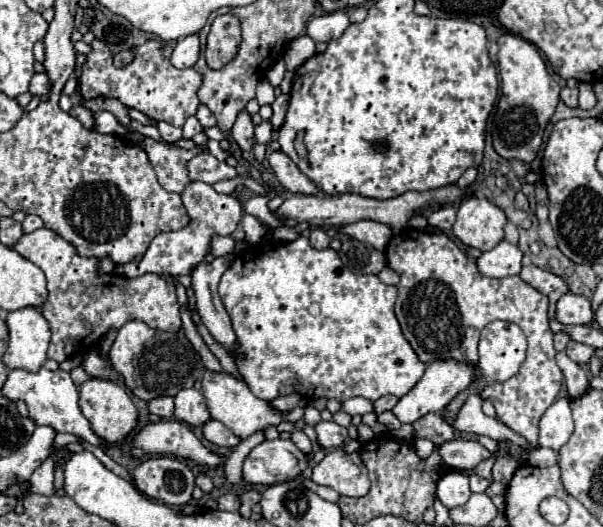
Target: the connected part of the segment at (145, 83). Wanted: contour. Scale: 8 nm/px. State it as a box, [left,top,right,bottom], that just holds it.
[79,40,201,126]

